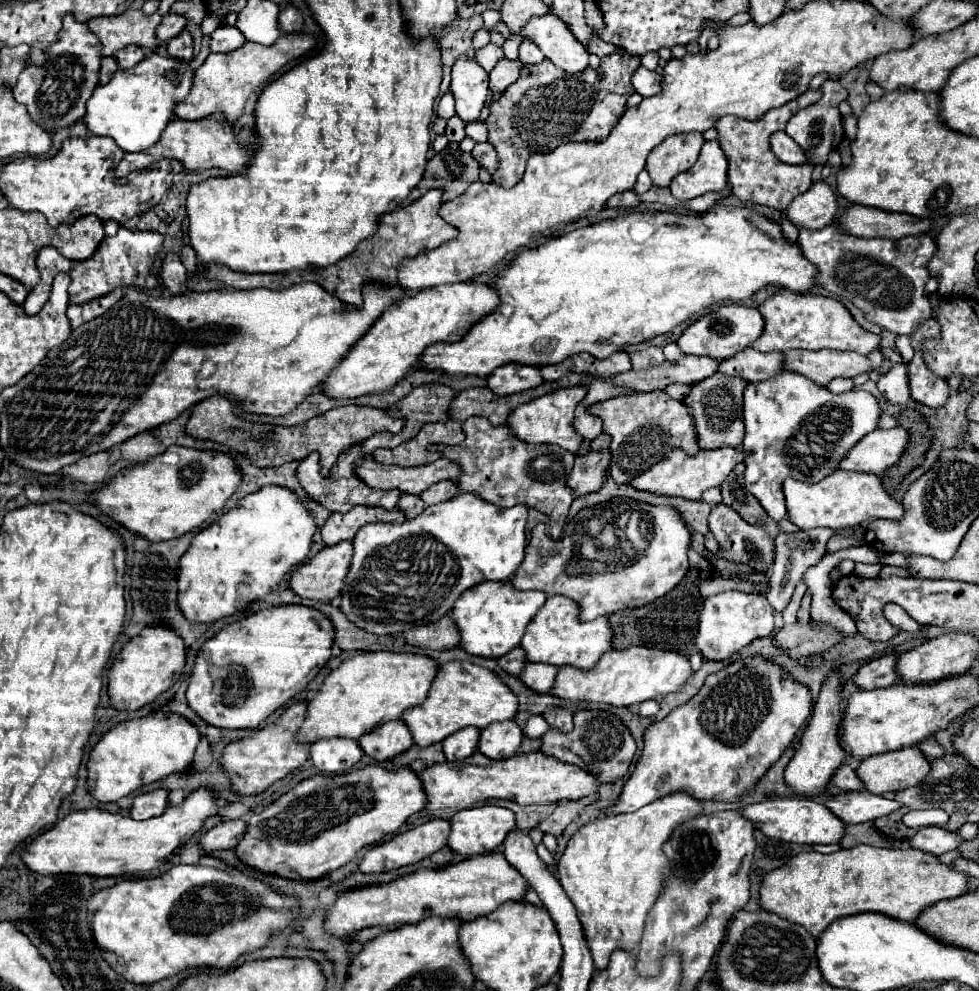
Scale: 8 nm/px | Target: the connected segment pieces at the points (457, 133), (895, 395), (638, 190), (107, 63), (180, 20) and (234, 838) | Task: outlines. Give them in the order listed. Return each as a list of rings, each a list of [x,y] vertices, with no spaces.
[[[453,116],[447,122],[447,132],[445,136],[449,138],[449,142],[461,142],[465,138],[465,122],[459,116]]]
[[[901,362],[893,366],[893,370],[879,378],[877,382],[879,392],[889,404],[903,406],[909,402],[909,382],[907,382],[907,366]]]
[[[643,170],[643,172],[639,174],[639,178],[637,178],[635,186],[633,186],[633,192],[635,192],[635,194],[643,194],[643,192],[647,192],[651,186],[653,186],[653,182],[651,182],[651,178],[649,178],[647,170]]]
[[[109,56],[109,58],[101,58],[101,70],[99,70],[99,84],[109,82],[109,78],[119,70],[117,62]]]
[[[169,12],[167,16],[163,16],[161,24],[157,26],[157,40],[159,44],[167,44],[171,38],[175,38],[183,28],[187,26],[187,20],[181,14],[173,14]]]
[[[227,820],[227,822],[221,822],[221,824],[213,826],[211,830],[201,832],[199,846],[205,852],[233,848],[243,838],[243,832],[245,832],[245,822],[243,820]]]

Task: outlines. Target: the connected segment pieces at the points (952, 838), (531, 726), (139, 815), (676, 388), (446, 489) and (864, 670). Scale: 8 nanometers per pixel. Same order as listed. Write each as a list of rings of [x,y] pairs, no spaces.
[[[933,826],[933,828],[919,828],[919,832],[909,840],[911,848],[915,850],[921,850],[921,852],[929,852],[929,854],[943,854],[943,852],[949,852],[949,850],[955,850],[963,840],[945,830],[945,828],[939,828],[939,826]]]
[[[531,716],[523,728],[523,736],[525,738],[541,738],[545,732],[549,730],[547,722],[543,716]]]
[[[159,788],[159,790],[153,790],[153,792],[145,792],[145,794],[139,794],[131,806],[131,812],[129,816],[133,820],[147,820],[147,818],[153,818],[153,816],[161,816],[167,808],[167,790]]]
[[[671,384],[666,388],[666,393],[671,396],[671,398],[682,401],[691,390],[691,385],[689,384]]]
[[[443,480],[443,482],[433,484],[425,492],[421,492],[421,500],[429,506],[429,504],[439,504],[443,500],[449,500],[455,494],[459,494],[459,492],[457,492],[457,486],[453,484],[453,480]]]
[[[881,656],[877,660],[871,660],[869,664],[861,666],[857,674],[851,678],[853,684],[859,690],[875,690],[885,686],[895,686],[899,682],[899,676],[893,674],[897,656]]]

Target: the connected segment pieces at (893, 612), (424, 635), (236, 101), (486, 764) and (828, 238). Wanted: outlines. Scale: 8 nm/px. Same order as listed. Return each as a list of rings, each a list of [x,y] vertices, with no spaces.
[[[889,603],[884,608],[884,614],[887,620],[894,626],[900,627],[901,630],[907,632],[918,632],[921,625],[915,622],[900,606]]]
[[[449,616],[441,618],[435,624],[411,628],[403,634],[403,638],[411,646],[429,648],[429,650],[449,650],[449,648],[455,648],[459,644],[457,626],[453,624],[453,620]]]
[[[281,34],[275,44],[261,46],[253,42],[245,42],[241,48],[225,54],[209,54],[207,60],[195,70],[191,92],[185,100],[179,102],[173,112],[181,120],[201,120],[215,112],[225,114],[225,120],[233,124],[249,98],[249,94],[257,88],[263,88],[269,78],[279,72],[287,62],[301,58],[315,46],[315,38],[311,34]]]
[[[473,752],[469,758],[457,762],[433,764],[421,770],[419,776],[427,794],[427,804],[423,812],[445,818],[451,818],[451,814],[471,808],[481,800],[489,798],[505,798],[517,804],[557,804],[563,800],[579,800],[595,794],[601,786],[593,774],[573,764],[563,764],[553,756],[545,756],[543,752],[515,754],[507,760],[497,762],[479,752]]]
[[[831,224],[823,230],[801,230],[797,244],[801,254],[817,268],[815,284],[853,302],[869,322],[889,332],[909,336],[921,320],[931,318],[931,304],[925,292],[929,280],[925,264],[935,250],[931,232],[905,236],[901,240],[855,238],[841,234],[837,226]]]

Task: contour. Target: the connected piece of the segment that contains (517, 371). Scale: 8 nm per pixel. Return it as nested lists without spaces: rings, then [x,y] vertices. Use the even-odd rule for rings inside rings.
[[[505,364],[493,370],[493,374],[487,378],[487,386],[497,396],[515,394],[523,390],[537,388],[543,382],[537,366],[523,366],[523,364]]]

